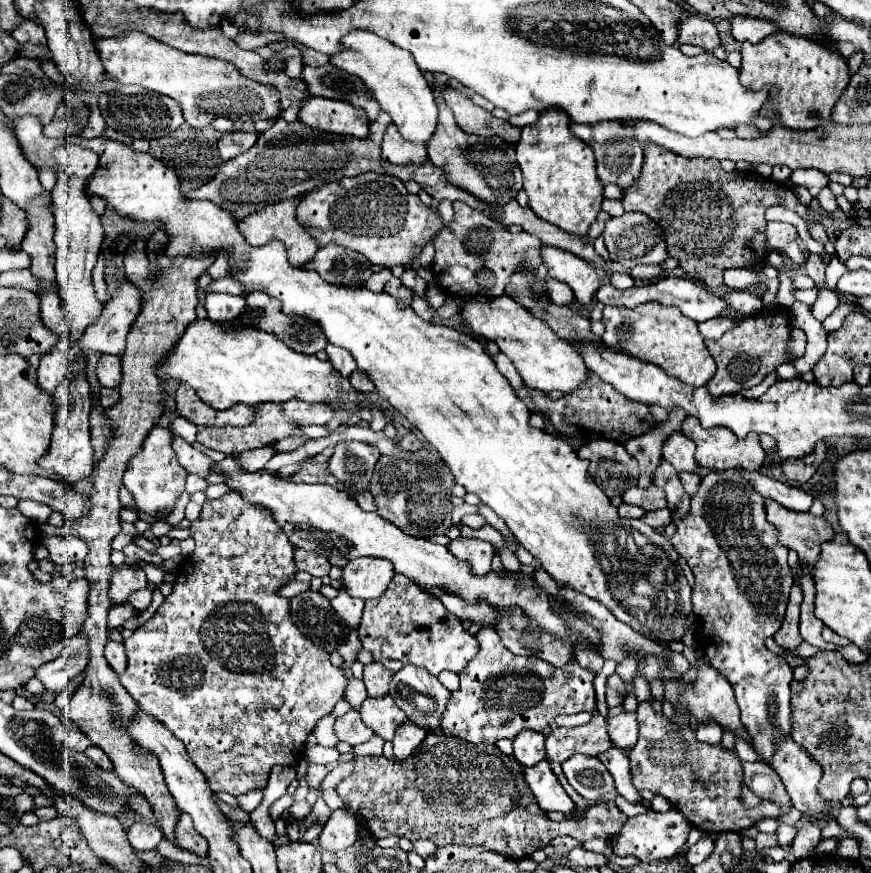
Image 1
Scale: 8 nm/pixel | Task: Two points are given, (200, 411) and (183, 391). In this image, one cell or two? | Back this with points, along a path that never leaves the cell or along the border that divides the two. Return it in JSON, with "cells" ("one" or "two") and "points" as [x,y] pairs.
{"cells":"one","points":[[193,405]]}

